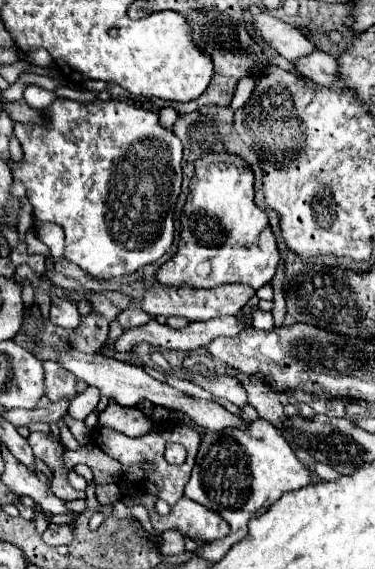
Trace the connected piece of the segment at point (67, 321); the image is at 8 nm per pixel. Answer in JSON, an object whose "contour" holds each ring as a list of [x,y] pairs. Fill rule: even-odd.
{"contour":[[[60,297],[52,299],[50,319],[52,319],[52,323],[56,323],[60,327],[70,327],[70,329],[80,325],[80,313],[78,313],[76,305],[70,303],[68,299],[60,299]]]}

